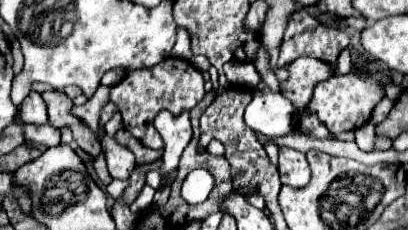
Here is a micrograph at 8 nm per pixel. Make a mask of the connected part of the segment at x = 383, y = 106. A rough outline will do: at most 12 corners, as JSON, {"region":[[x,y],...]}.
{"region":[[382,98],[374,112],[372,124],[380,124],[386,120],[392,110],[392,100]]}

